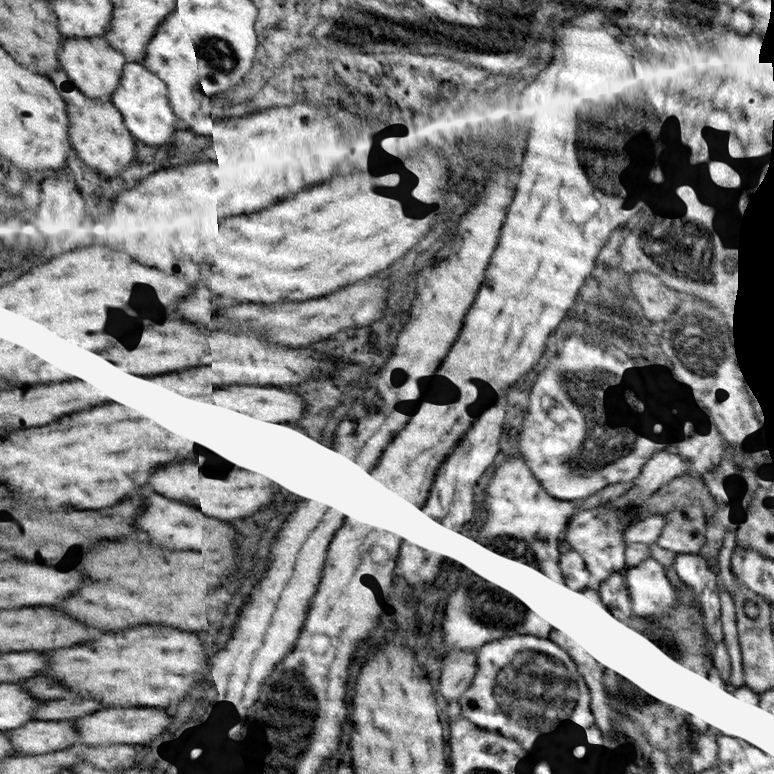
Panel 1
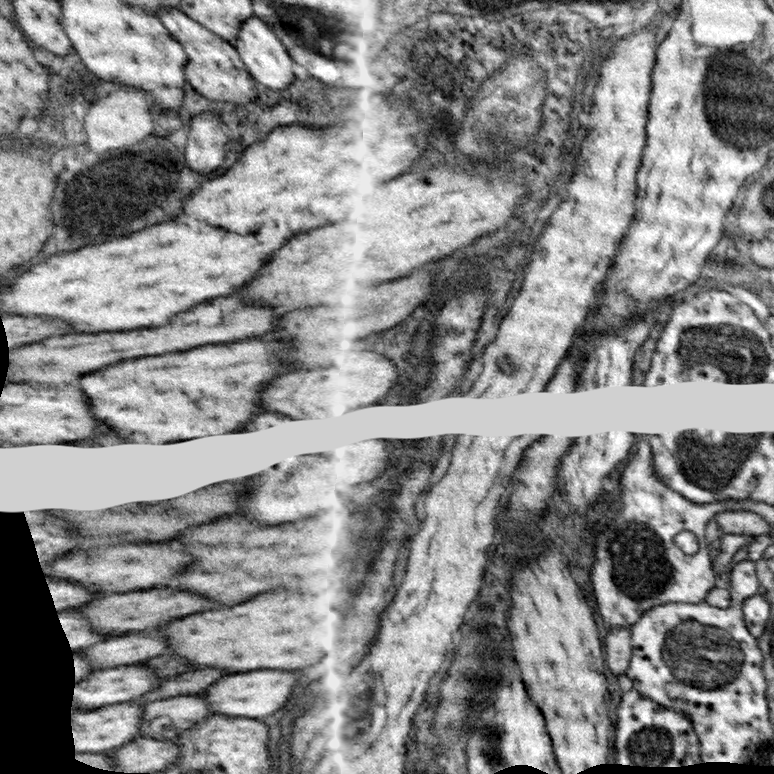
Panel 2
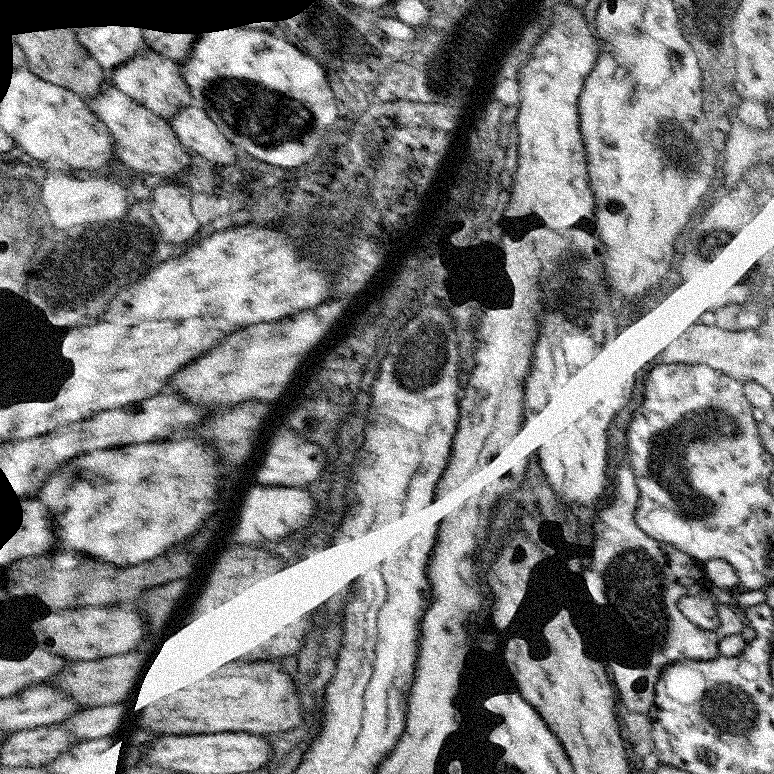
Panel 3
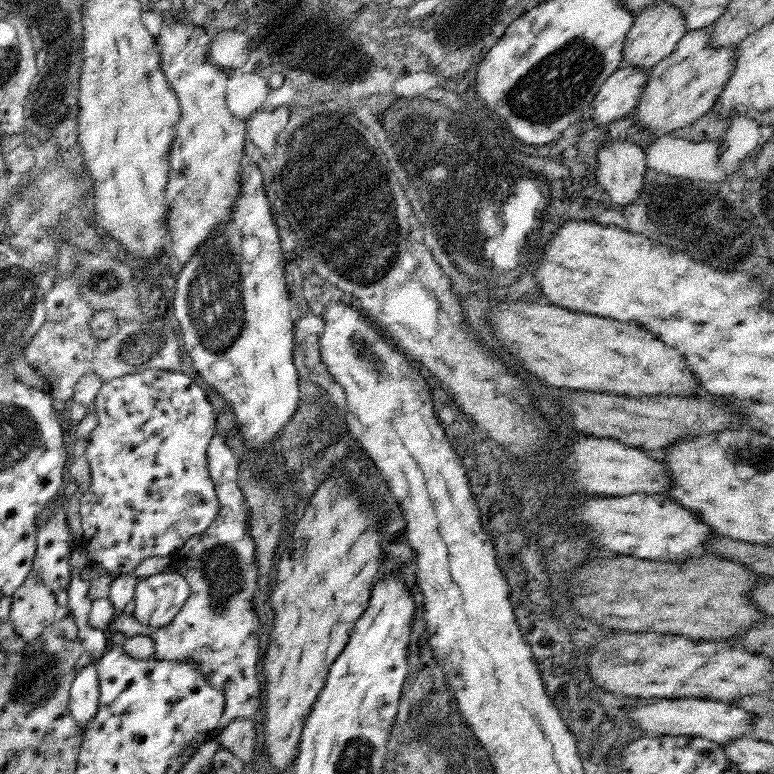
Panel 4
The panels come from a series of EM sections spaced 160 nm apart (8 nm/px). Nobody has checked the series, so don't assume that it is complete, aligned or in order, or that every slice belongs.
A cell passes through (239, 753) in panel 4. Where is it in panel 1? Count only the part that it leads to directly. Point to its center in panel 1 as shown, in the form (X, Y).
(457, 669)

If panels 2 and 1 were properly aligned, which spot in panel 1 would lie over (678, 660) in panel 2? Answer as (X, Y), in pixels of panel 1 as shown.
(512, 700)

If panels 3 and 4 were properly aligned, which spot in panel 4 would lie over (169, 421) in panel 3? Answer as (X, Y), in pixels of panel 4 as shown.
(664, 398)

